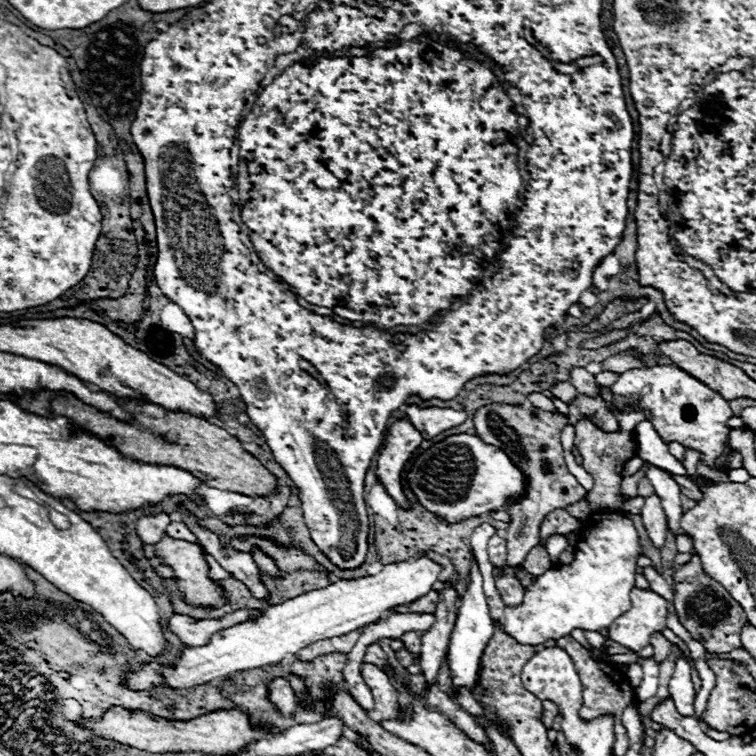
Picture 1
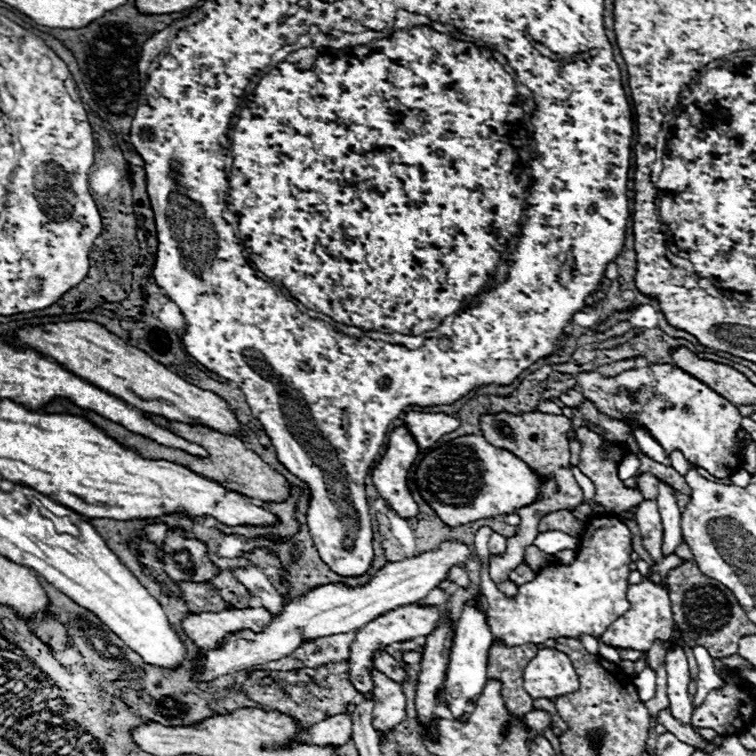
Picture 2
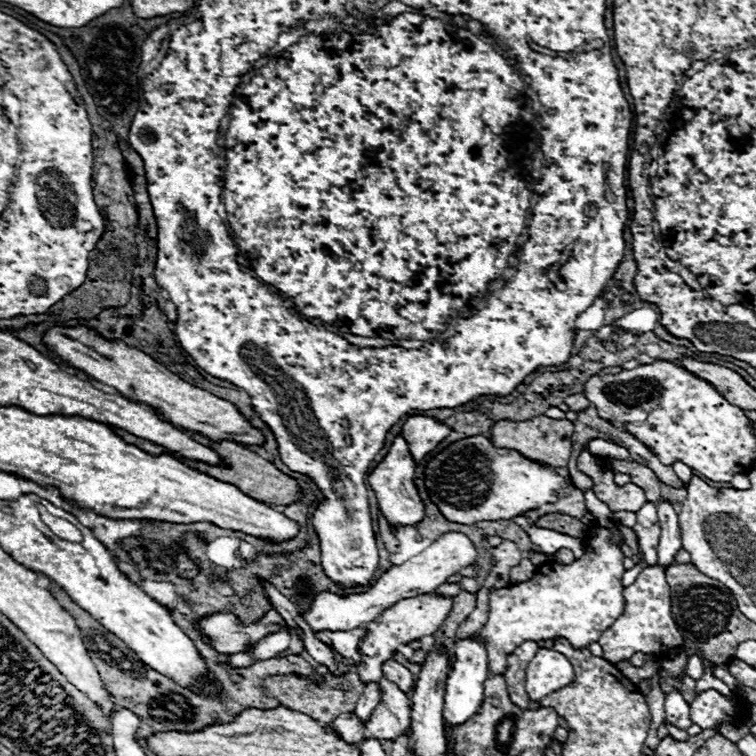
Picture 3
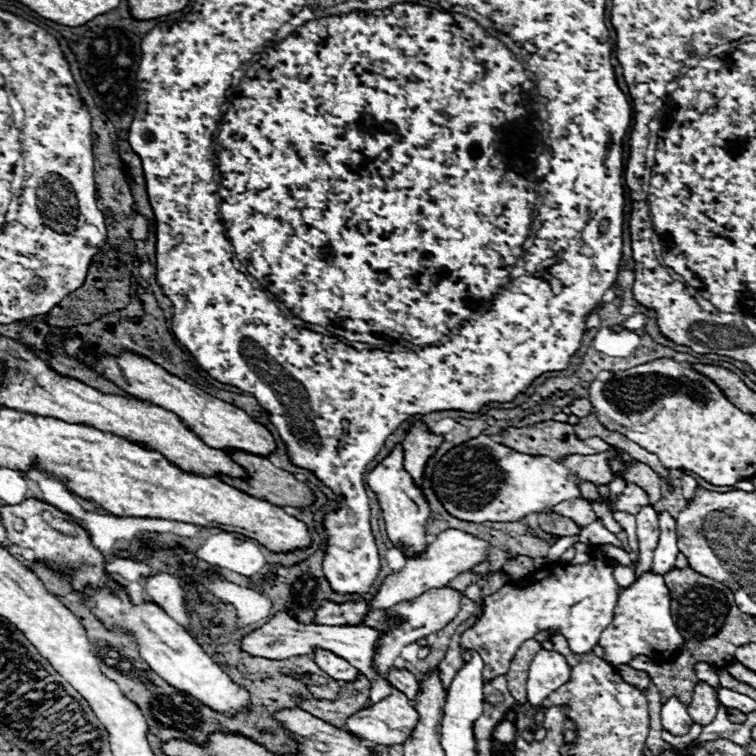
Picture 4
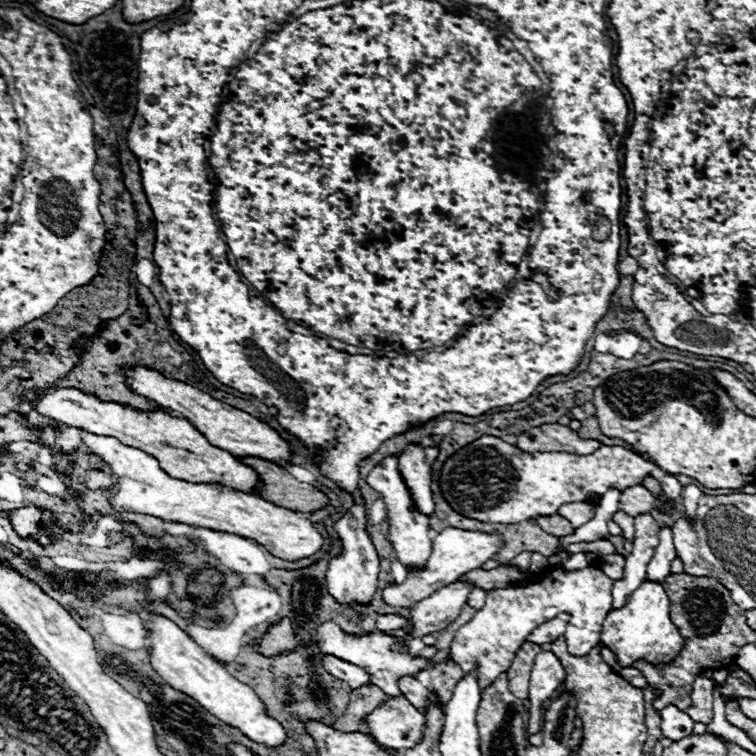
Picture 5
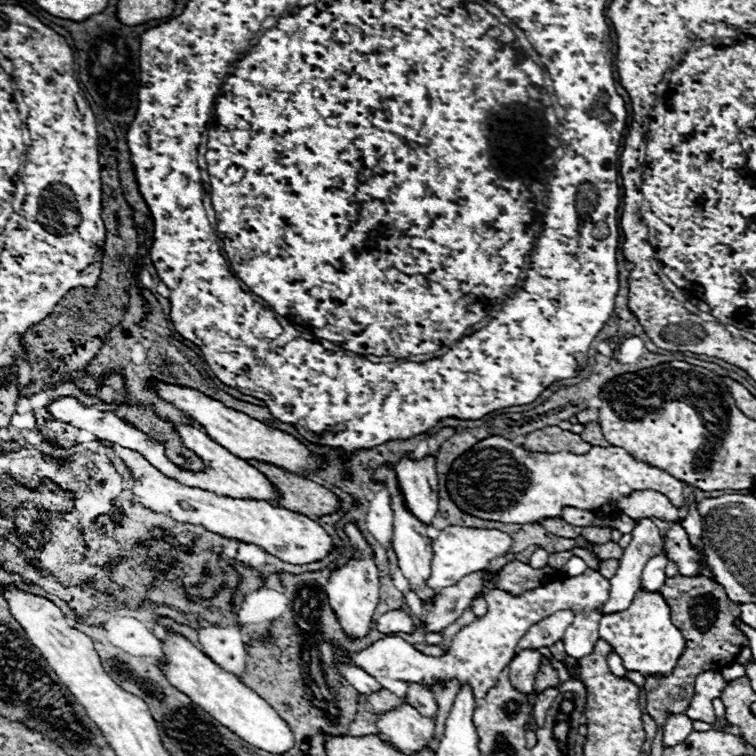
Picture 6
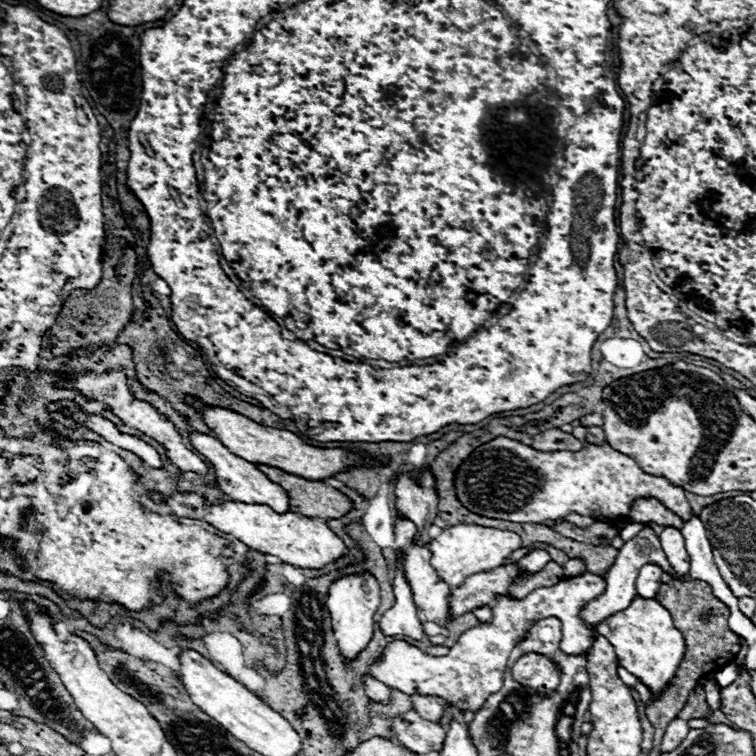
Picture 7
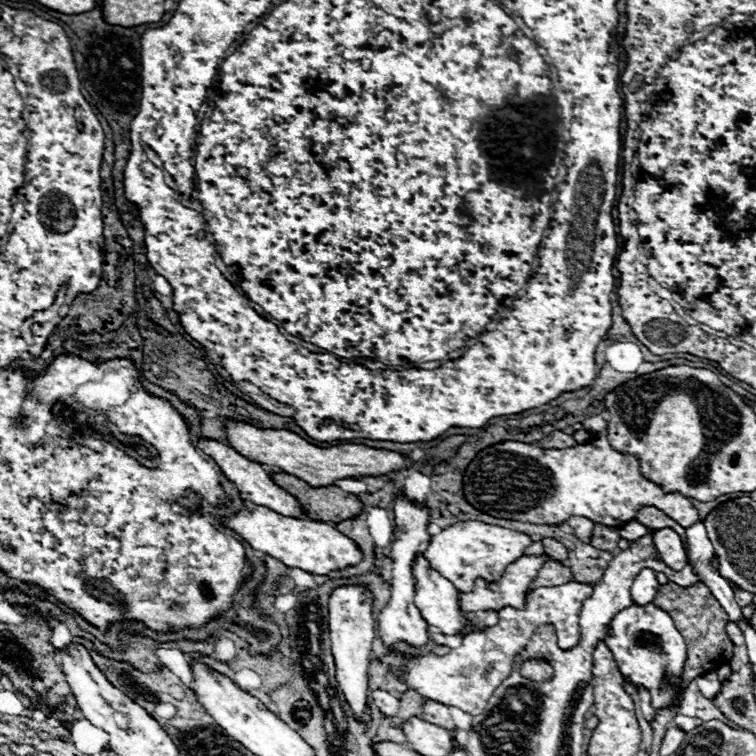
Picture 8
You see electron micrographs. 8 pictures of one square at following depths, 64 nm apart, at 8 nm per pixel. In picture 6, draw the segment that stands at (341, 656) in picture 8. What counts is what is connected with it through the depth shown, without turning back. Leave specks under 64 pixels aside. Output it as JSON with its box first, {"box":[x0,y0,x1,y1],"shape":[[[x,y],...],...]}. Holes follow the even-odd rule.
{"box":[328,524,380,640],"shape":[[[346,524],[344,532],[348,534],[350,544],[354,546],[356,554],[354,554],[354,560],[350,560],[346,566],[340,566],[332,572],[332,576],[328,580],[328,602],[330,602],[330,606],[336,614],[336,620],[342,628],[342,632],[346,636],[350,636],[352,640],[362,640],[372,630],[372,614],[374,614],[374,610],[378,606],[378,600],[380,600],[378,568],[376,568],[376,564],[370,556],[370,548],[368,548],[366,540],[356,530],[356,526]]]}

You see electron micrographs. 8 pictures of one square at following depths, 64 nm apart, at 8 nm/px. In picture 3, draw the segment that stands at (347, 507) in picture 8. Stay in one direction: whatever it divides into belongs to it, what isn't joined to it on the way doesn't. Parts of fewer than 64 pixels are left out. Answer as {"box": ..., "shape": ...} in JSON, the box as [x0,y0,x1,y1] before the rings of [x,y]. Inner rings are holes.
{"box":[186,434,302,506],"shape":[[[192,434],[192,438],[196,438],[198,442],[204,442],[206,446],[212,446],[226,462],[228,462],[228,468],[224,466],[206,466],[206,464],[192,464],[192,462],[186,462],[190,464],[194,470],[200,470],[200,472],[206,472],[206,474],[212,474],[212,478],[220,478],[222,482],[228,482],[228,484],[234,484],[236,488],[244,490],[244,494],[256,498],[256,500],[262,500],[262,502],[268,502],[268,504],[274,504],[274,506],[288,506],[288,504],[294,504],[302,498],[302,488],[298,486],[298,482],[290,476],[286,476],[284,472],[280,472],[272,462],[264,460],[262,456],[250,452],[248,448],[236,444],[236,442],[220,442],[220,444],[210,444],[208,438],[200,436],[200,434]]]}

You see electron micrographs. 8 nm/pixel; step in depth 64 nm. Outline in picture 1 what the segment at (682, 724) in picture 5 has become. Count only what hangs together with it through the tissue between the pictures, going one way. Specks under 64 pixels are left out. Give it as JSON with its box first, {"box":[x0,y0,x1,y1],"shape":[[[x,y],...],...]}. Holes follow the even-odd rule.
{"box":[668,658,694,716],"shape":[[[678,658],[672,678],[668,682],[668,692],[670,698],[674,700],[674,706],[678,710],[678,714],[682,716],[694,716],[694,686],[692,686],[692,678],[690,678],[690,670],[692,664],[686,658]]]}

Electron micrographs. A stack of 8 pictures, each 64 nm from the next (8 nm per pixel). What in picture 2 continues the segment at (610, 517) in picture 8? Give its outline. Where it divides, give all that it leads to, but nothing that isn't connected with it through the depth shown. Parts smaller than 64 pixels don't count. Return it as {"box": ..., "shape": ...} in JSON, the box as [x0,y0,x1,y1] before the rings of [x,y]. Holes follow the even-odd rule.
{"box":[414,434,558,526],"shape":[[[480,434],[454,438],[440,448],[426,452],[416,468],[414,480],[422,498],[436,510],[436,514],[440,514],[442,522],[448,522],[448,526],[514,514],[558,490],[554,480],[542,482],[540,476],[518,456],[494,448]]]}

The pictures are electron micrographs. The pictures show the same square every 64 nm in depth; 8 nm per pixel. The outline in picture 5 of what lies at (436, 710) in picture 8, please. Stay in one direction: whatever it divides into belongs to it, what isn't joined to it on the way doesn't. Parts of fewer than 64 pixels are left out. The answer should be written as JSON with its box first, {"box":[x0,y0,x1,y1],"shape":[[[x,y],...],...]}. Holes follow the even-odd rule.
{"box":[398,676,430,712],"shape":[[[406,676],[406,678],[402,678],[398,684],[400,684],[400,690],[402,690],[404,698],[406,698],[412,706],[416,706],[420,712],[428,706],[430,692],[428,692],[416,678]]]}

